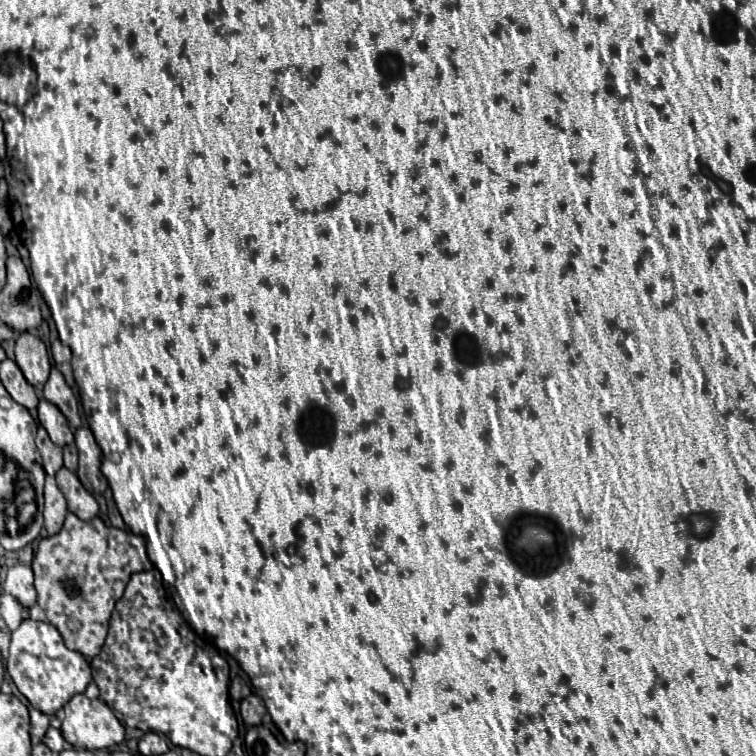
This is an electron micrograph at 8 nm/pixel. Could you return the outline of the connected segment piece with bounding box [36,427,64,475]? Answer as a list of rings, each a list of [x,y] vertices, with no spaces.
[[[38,427],[38,435],[36,435],[36,447],[42,455],[42,465],[44,465],[44,471],[48,475],[56,475],[58,469],[62,469],[62,449],[56,447],[50,439],[48,439],[48,433],[44,431],[44,427]]]

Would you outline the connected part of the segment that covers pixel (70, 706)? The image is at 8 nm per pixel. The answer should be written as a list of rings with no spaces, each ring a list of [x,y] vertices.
[[[74,695],[64,705],[62,735],[70,745],[94,751],[122,743],[126,729],[104,701]]]

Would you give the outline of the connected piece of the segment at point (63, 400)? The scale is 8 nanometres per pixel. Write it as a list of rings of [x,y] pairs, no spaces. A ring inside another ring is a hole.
[[[52,369],[48,383],[44,385],[44,397],[54,403],[68,419],[72,429],[80,427],[80,413],[78,413],[78,401],[72,393],[72,389],[68,387],[68,383],[64,381],[62,373],[58,369]]]

